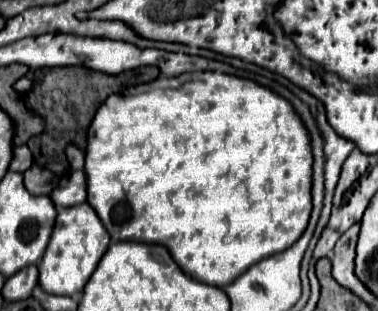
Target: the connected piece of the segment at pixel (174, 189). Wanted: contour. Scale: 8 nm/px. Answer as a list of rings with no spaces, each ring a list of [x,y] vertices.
[[[193,72],[175,78],[161,76],[149,84],[139,84],[137,88],[131,86],[121,94],[111,94],[99,106],[89,126],[83,170],[87,176],[87,202],[101,218],[113,242],[133,240],[145,244],[161,244],[171,252],[173,260],[187,276],[215,288],[231,284],[249,266],[257,264],[267,256],[283,252],[291,244],[295,244],[295,240],[299,240],[299,236],[303,234],[303,228],[307,228],[311,214],[311,146],[309,146],[309,134],[301,118],[295,114],[293,106],[285,98],[271,92],[269,88],[259,86],[253,80],[221,72]]]

